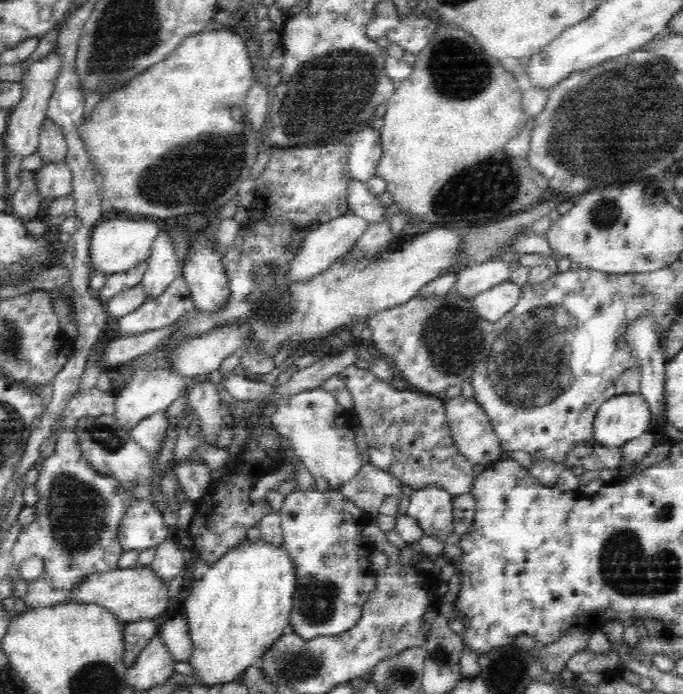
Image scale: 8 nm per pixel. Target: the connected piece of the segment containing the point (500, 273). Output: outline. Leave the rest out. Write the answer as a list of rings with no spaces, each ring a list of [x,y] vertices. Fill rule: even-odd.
[[[486,258],[465,267],[456,286],[460,292],[474,296],[477,292],[493,288],[509,279],[510,270],[509,264],[501,258]]]

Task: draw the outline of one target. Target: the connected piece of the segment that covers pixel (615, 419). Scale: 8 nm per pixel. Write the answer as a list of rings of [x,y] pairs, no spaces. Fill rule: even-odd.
[[[640,392],[613,394],[596,409],[593,438],[604,448],[622,447],[650,427],[647,402]]]

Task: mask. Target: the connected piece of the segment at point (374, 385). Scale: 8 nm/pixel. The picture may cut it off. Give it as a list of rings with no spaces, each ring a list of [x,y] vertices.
[[[350,364],[340,374],[348,379],[348,387],[354,393],[353,408],[365,430],[369,460],[374,466],[395,476],[401,484],[409,485],[414,490],[434,483],[450,490],[455,496],[473,495],[478,467],[458,449],[444,401],[420,390],[394,388],[390,382],[378,377],[363,364]]]

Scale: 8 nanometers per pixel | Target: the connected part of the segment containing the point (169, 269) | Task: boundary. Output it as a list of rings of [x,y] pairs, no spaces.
[[[166,228],[157,230],[144,262],[146,268],[142,282],[150,291],[150,296],[166,289],[172,280],[180,276],[178,252],[176,252],[172,236]]]

